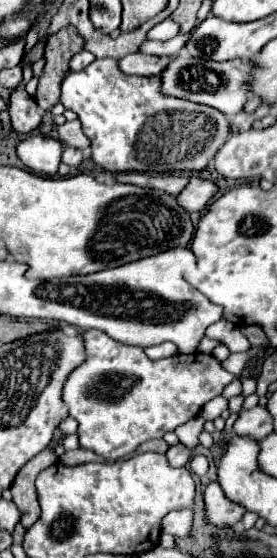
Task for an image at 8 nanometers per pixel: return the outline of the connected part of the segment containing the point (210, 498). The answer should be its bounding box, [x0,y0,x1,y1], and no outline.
[204,482,244,528]

